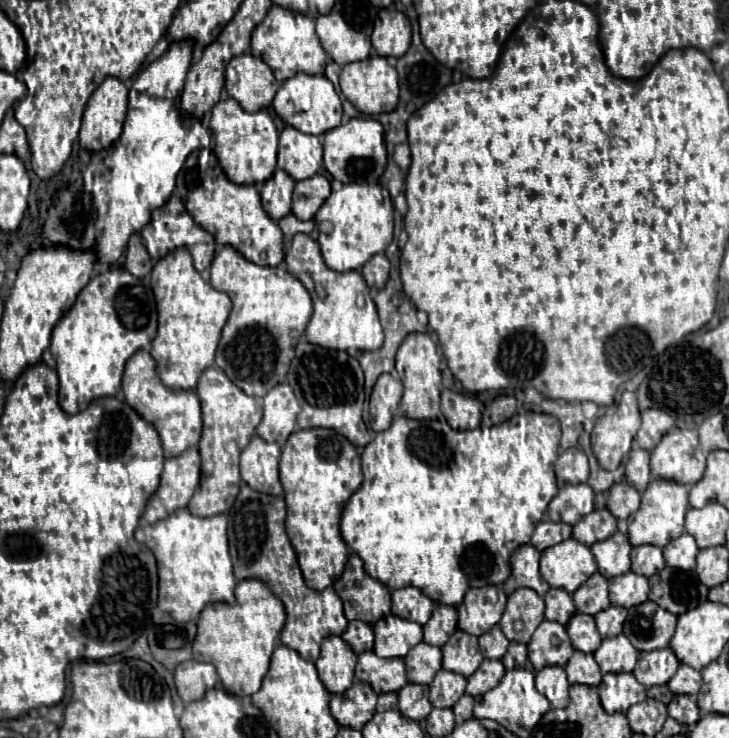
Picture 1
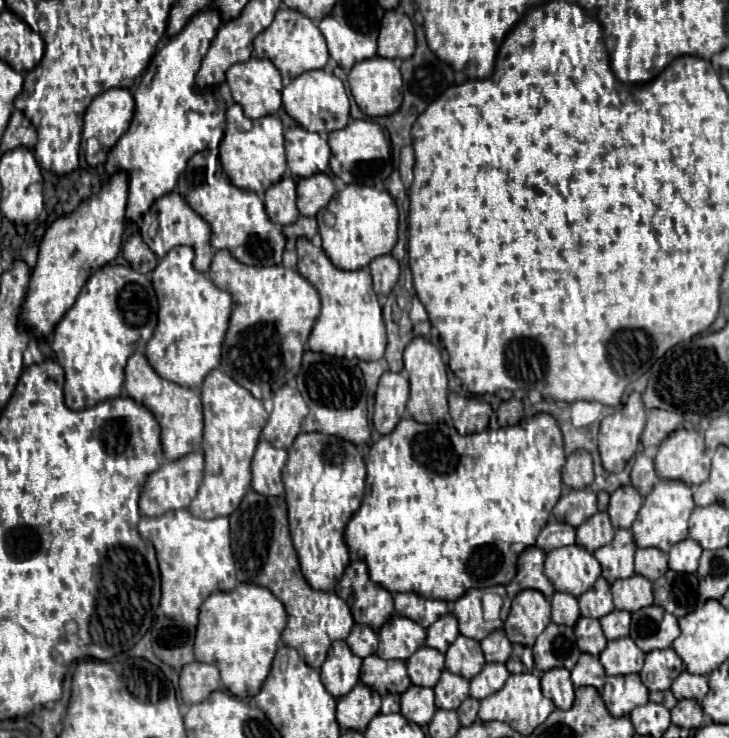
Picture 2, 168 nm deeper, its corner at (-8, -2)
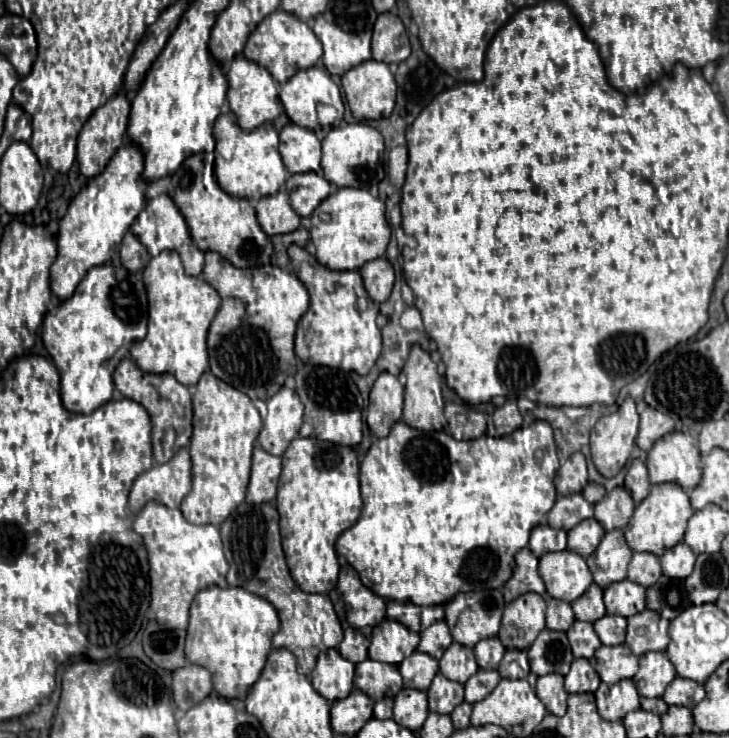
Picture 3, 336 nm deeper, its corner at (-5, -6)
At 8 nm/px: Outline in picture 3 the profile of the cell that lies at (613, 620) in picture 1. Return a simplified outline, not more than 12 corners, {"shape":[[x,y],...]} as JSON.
{"shape":[[604,616],[594,622],[602,644],[624,644],[626,618]]}

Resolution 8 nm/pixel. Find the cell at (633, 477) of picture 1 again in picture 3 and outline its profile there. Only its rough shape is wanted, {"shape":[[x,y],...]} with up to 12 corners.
{"shape":[[632,460],[624,488],[640,504],[650,490],[642,460]]}

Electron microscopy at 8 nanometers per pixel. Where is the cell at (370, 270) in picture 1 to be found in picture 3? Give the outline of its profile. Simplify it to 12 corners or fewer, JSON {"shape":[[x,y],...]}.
{"shape":[[382,256],[360,268],[364,288],[384,302],[394,286],[392,264]]}

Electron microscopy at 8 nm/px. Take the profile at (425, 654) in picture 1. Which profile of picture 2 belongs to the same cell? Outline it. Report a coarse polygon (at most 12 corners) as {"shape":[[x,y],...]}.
{"shape":[[421,646],[407,660],[415,686],[433,688],[445,656]]}

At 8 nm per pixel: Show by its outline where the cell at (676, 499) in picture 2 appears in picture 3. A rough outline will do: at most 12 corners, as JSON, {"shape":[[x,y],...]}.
{"shape":[[674,482],[654,484],[624,530],[634,552],[662,556],[692,516]]}

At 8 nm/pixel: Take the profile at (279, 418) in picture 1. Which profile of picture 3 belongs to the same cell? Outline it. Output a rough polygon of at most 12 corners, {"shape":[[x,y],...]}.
{"shape":[[282,386],[268,400],[260,446],[282,456],[304,406]]}

